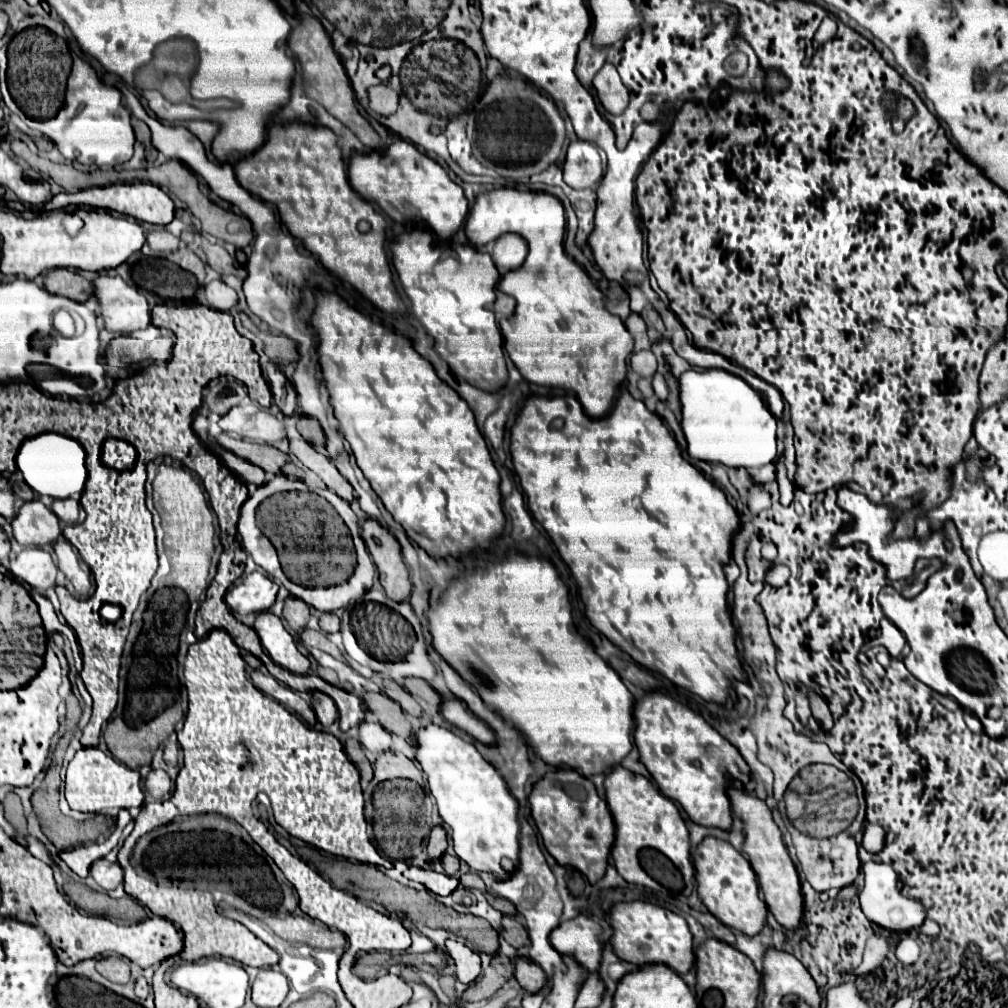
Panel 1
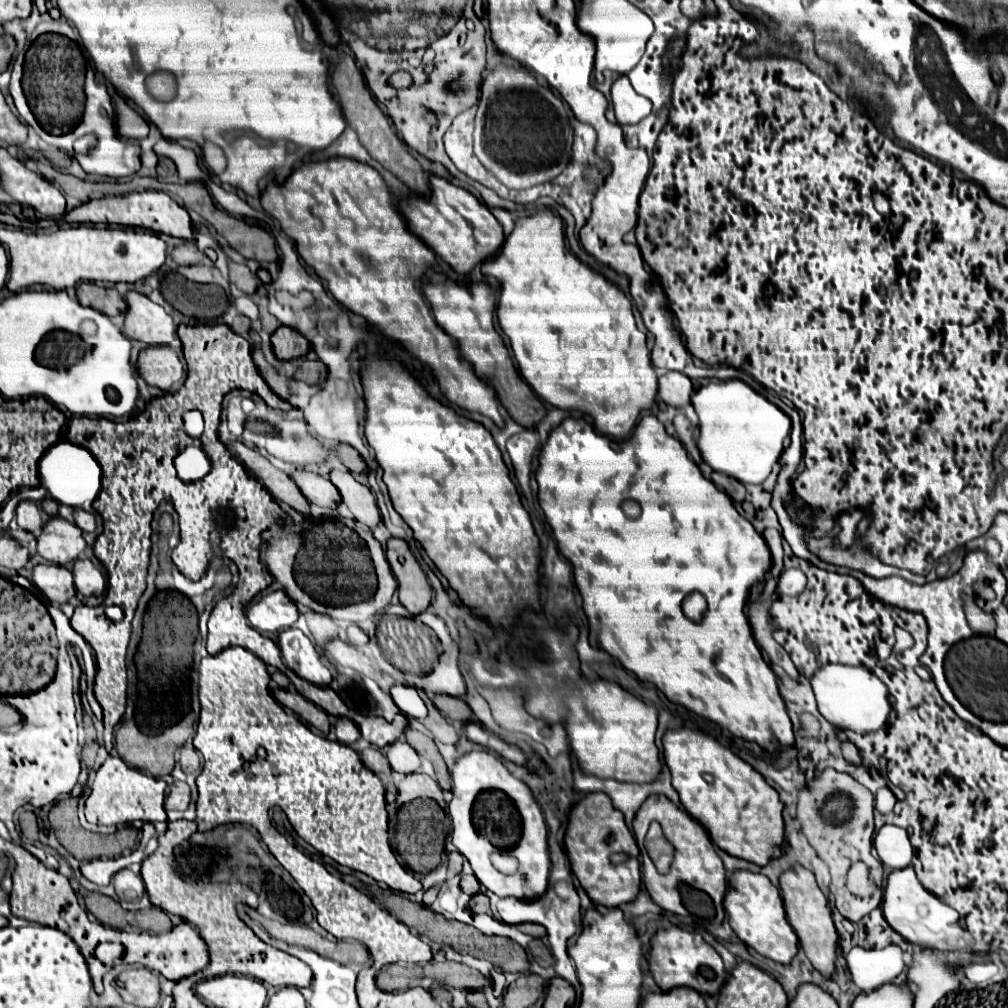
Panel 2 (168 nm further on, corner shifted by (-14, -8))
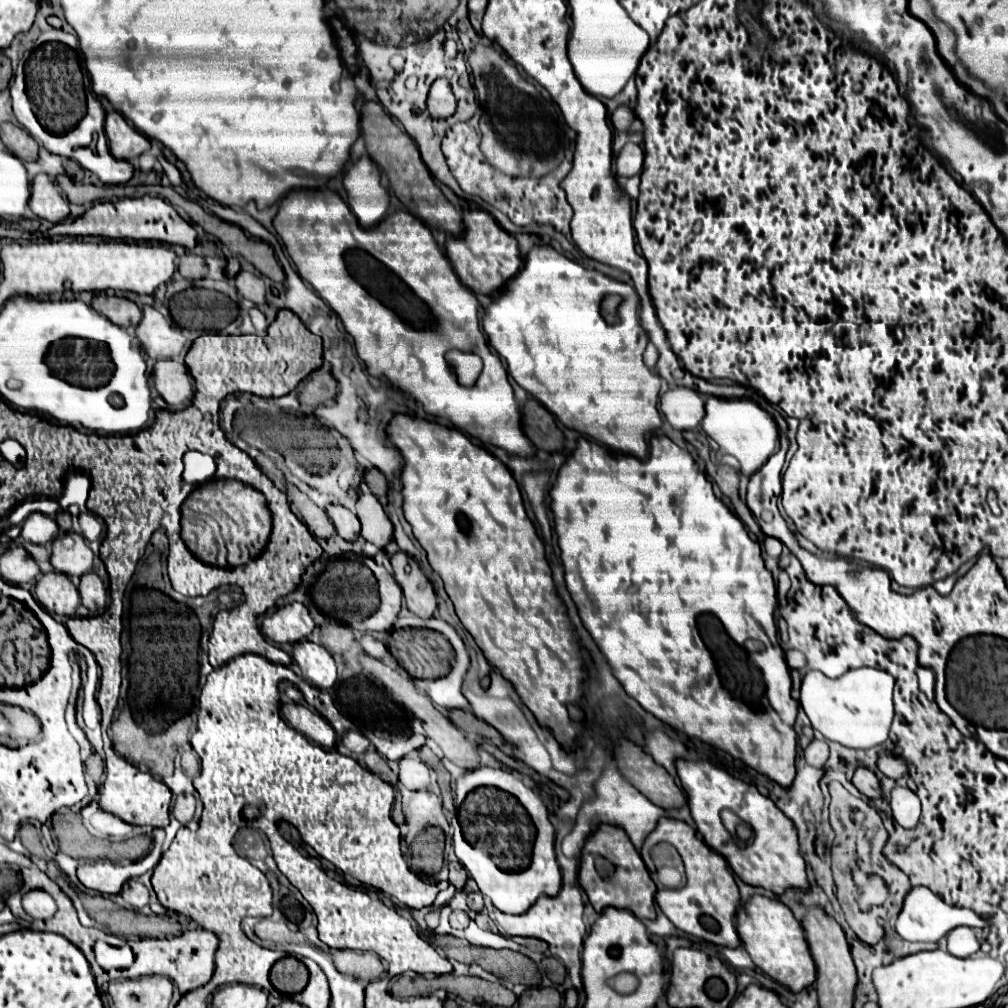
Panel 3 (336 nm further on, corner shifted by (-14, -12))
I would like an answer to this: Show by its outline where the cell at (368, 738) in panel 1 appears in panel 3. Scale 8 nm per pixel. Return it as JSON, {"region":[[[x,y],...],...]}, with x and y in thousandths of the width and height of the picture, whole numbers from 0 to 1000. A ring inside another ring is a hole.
{"region":[[[407,751],[399,752],[396,757],[396,776],[408,784],[423,784],[427,773],[423,759]]]}

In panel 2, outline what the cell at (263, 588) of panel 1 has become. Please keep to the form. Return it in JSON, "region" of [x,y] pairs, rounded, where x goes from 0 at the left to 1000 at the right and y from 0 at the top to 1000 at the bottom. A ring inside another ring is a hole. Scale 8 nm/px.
{"region":[[[274,585],[246,603],[246,615],[258,627],[278,627],[296,615],[296,603],[282,585]]]}

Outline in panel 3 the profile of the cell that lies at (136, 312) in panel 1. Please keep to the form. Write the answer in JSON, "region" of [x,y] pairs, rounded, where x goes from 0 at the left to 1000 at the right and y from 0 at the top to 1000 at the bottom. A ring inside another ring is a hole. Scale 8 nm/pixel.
{"region":[[[141,304],[141,317],[135,325],[135,335],[153,357],[171,355],[185,343],[185,335],[179,325],[167,321],[167,317],[151,304]]]}

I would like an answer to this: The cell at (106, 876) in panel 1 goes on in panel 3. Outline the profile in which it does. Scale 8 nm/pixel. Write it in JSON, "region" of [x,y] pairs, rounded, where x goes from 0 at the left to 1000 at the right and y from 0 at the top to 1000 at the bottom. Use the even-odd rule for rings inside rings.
{"region":[[[135,873],[126,874],[119,887],[132,901],[139,902],[148,897],[148,883]]]}

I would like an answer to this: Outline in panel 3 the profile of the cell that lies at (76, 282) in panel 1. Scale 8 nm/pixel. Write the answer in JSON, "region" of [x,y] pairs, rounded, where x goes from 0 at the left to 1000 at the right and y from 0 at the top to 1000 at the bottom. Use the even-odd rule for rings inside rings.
{"region":[[[95,292],[89,302],[95,310],[103,312],[107,317],[115,319],[121,325],[133,325],[137,323],[141,312],[139,306],[121,294],[105,294],[105,292]]]}

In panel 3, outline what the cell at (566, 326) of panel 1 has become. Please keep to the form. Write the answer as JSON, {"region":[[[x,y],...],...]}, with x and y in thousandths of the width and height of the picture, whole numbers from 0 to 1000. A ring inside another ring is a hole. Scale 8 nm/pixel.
{"region":[[[544,242],[530,244],[520,254],[516,270],[508,274],[498,288],[488,292],[488,300],[480,306],[478,325],[488,345],[502,357],[506,373],[560,423],[571,425],[611,448],[629,450],[633,454],[641,452],[643,440],[639,435],[657,423],[657,411],[653,407],[655,373],[637,357],[643,331],[633,319],[633,294],[627,284],[591,268],[581,268]],[[605,292],[617,296],[607,319],[601,317],[597,308],[597,300]]]}

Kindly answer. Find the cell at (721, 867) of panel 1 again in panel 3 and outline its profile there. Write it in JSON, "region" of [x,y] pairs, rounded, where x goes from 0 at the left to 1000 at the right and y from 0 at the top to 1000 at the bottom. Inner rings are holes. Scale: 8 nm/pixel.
{"region":[[[744,889],[730,905],[732,929],[744,946],[746,954],[756,960],[766,972],[782,978],[784,982],[796,982],[810,972],[810,958],[802,944],[798,923],[794,915],[786,909],[784,901],[772,891]]]}

